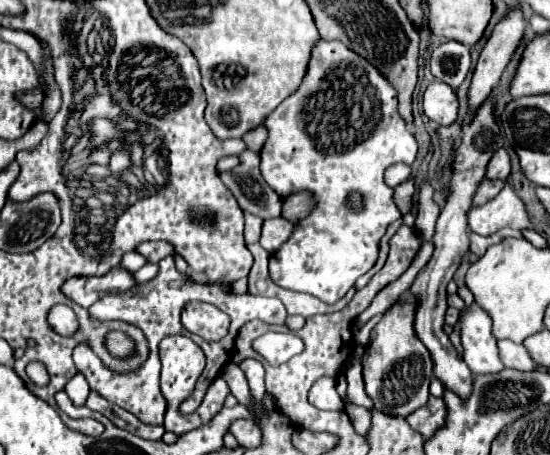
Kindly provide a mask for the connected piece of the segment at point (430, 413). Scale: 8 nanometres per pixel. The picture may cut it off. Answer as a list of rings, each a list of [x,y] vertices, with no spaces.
[[[429,396],[429,402],[425,406],[421,406],[419,410],[411,412],[411,416],[407,416],[405,420],[409,422],[411,428],[421,432],[423,438],[429,438],[435,430],[439,430],[445,424],[445,414],[447,412],[445,412],[443,398]]]

